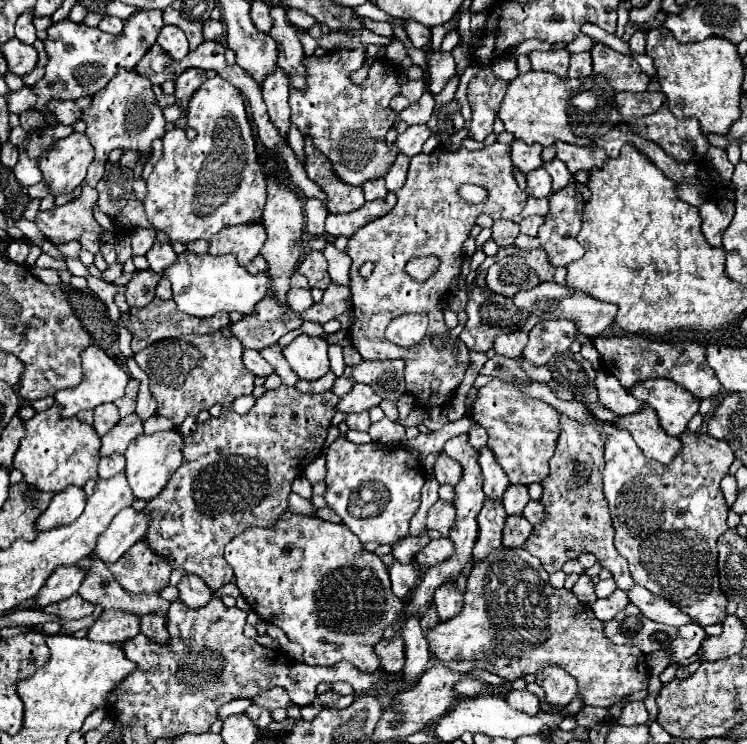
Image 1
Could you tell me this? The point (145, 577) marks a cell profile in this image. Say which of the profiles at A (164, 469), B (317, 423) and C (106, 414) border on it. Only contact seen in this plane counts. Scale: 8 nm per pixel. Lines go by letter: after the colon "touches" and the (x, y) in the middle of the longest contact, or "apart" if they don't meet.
A: apart
B: touches (158, 555)
C: apart

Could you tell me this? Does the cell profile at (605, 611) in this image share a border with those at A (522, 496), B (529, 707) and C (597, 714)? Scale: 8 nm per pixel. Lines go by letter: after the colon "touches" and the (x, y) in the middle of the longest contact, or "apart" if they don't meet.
A: apart
B: apart
C: apart

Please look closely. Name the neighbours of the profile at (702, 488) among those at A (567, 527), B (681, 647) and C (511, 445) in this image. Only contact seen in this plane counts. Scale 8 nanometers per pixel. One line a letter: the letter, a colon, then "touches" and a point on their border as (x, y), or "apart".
A: touches (603, 491)
B: touches (698, 623)
C: touches (537, 398)

